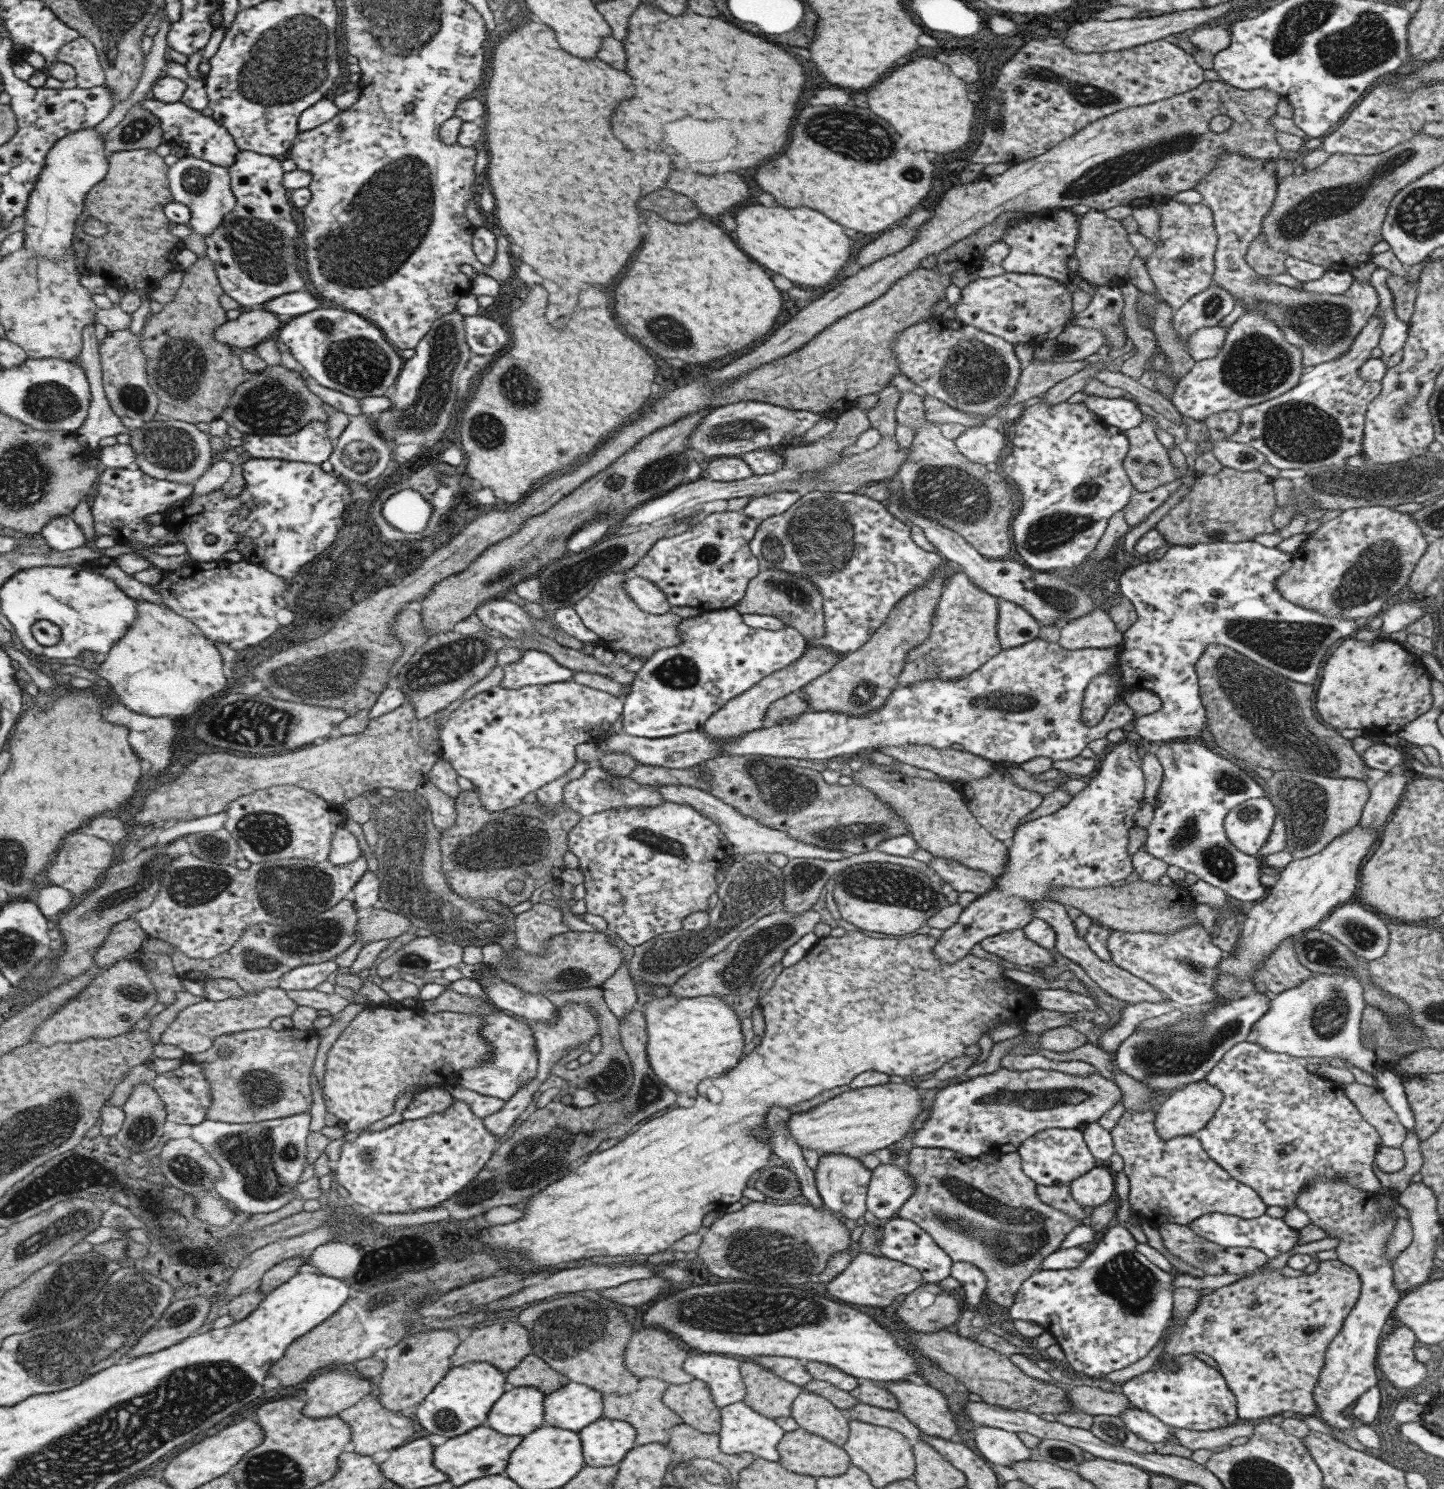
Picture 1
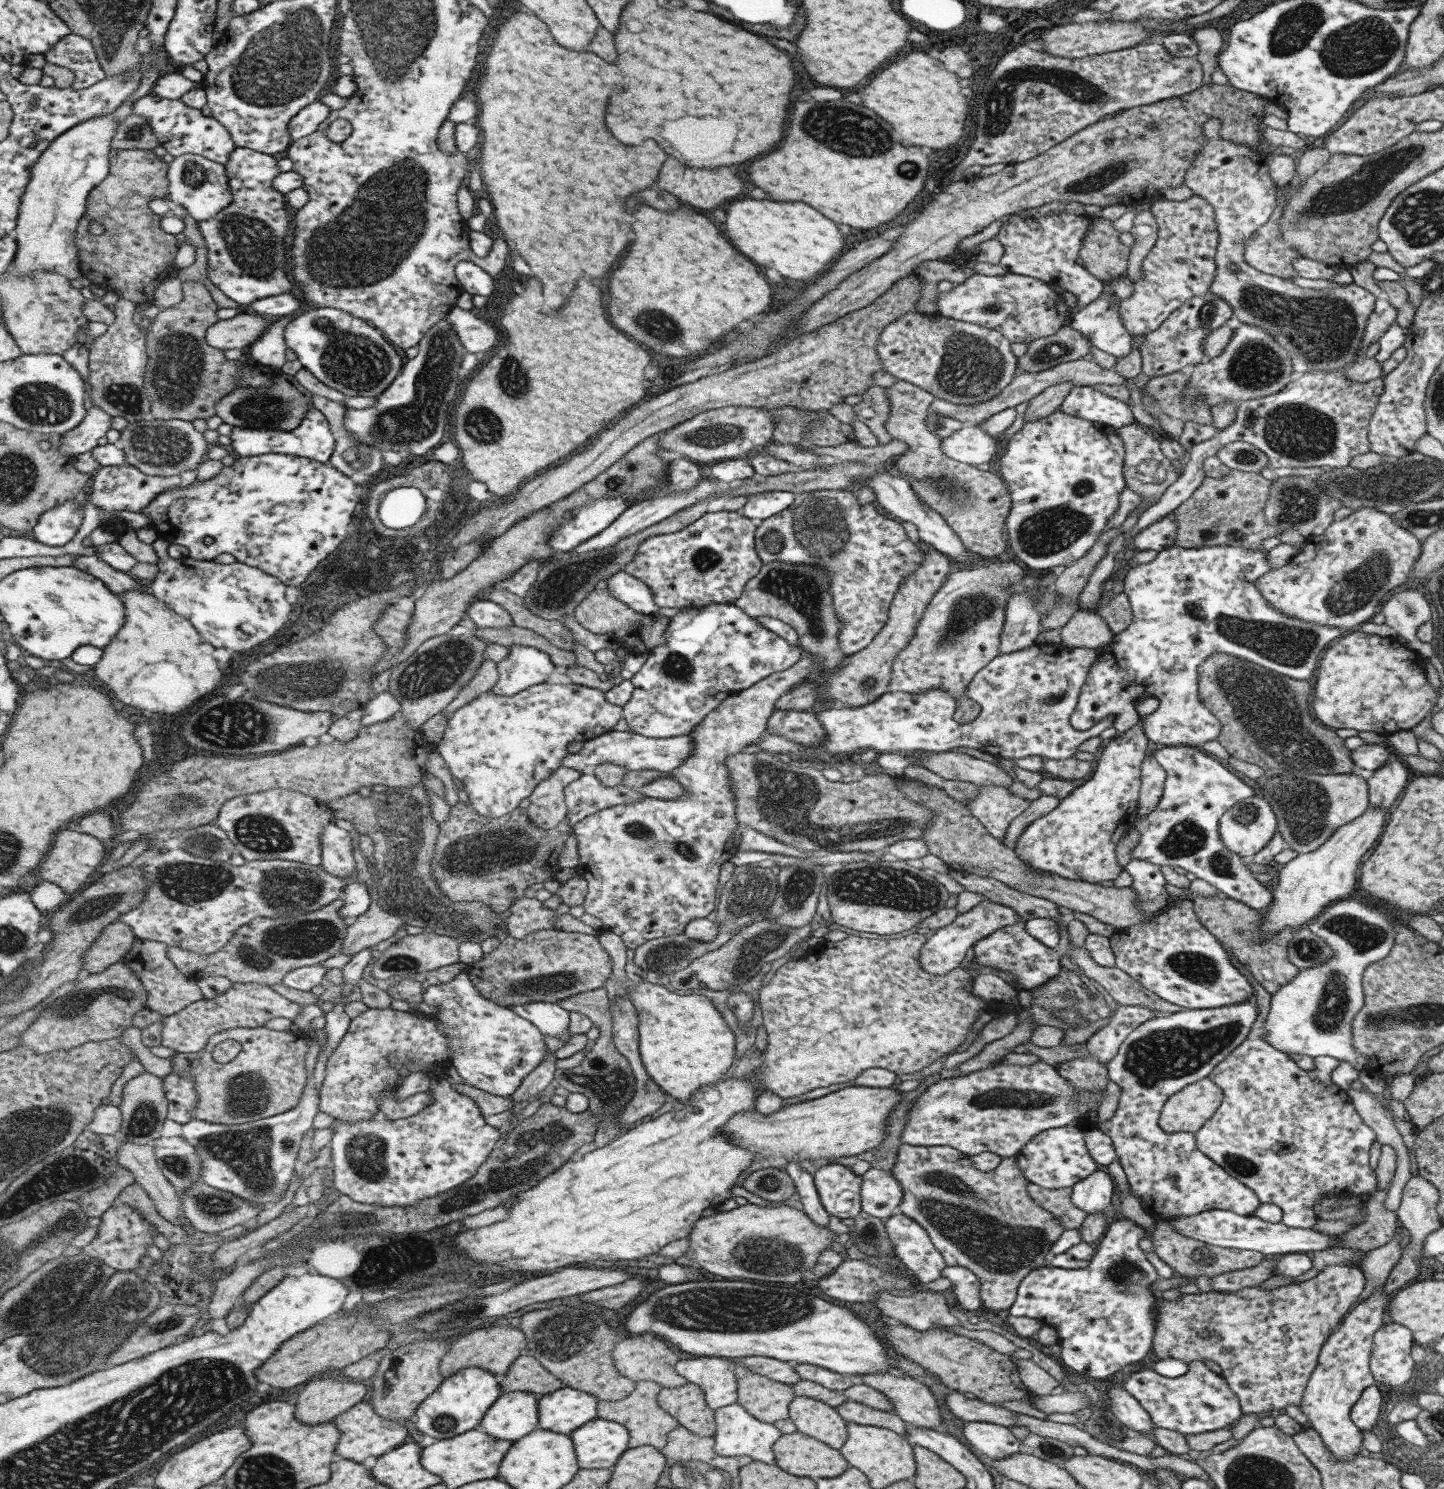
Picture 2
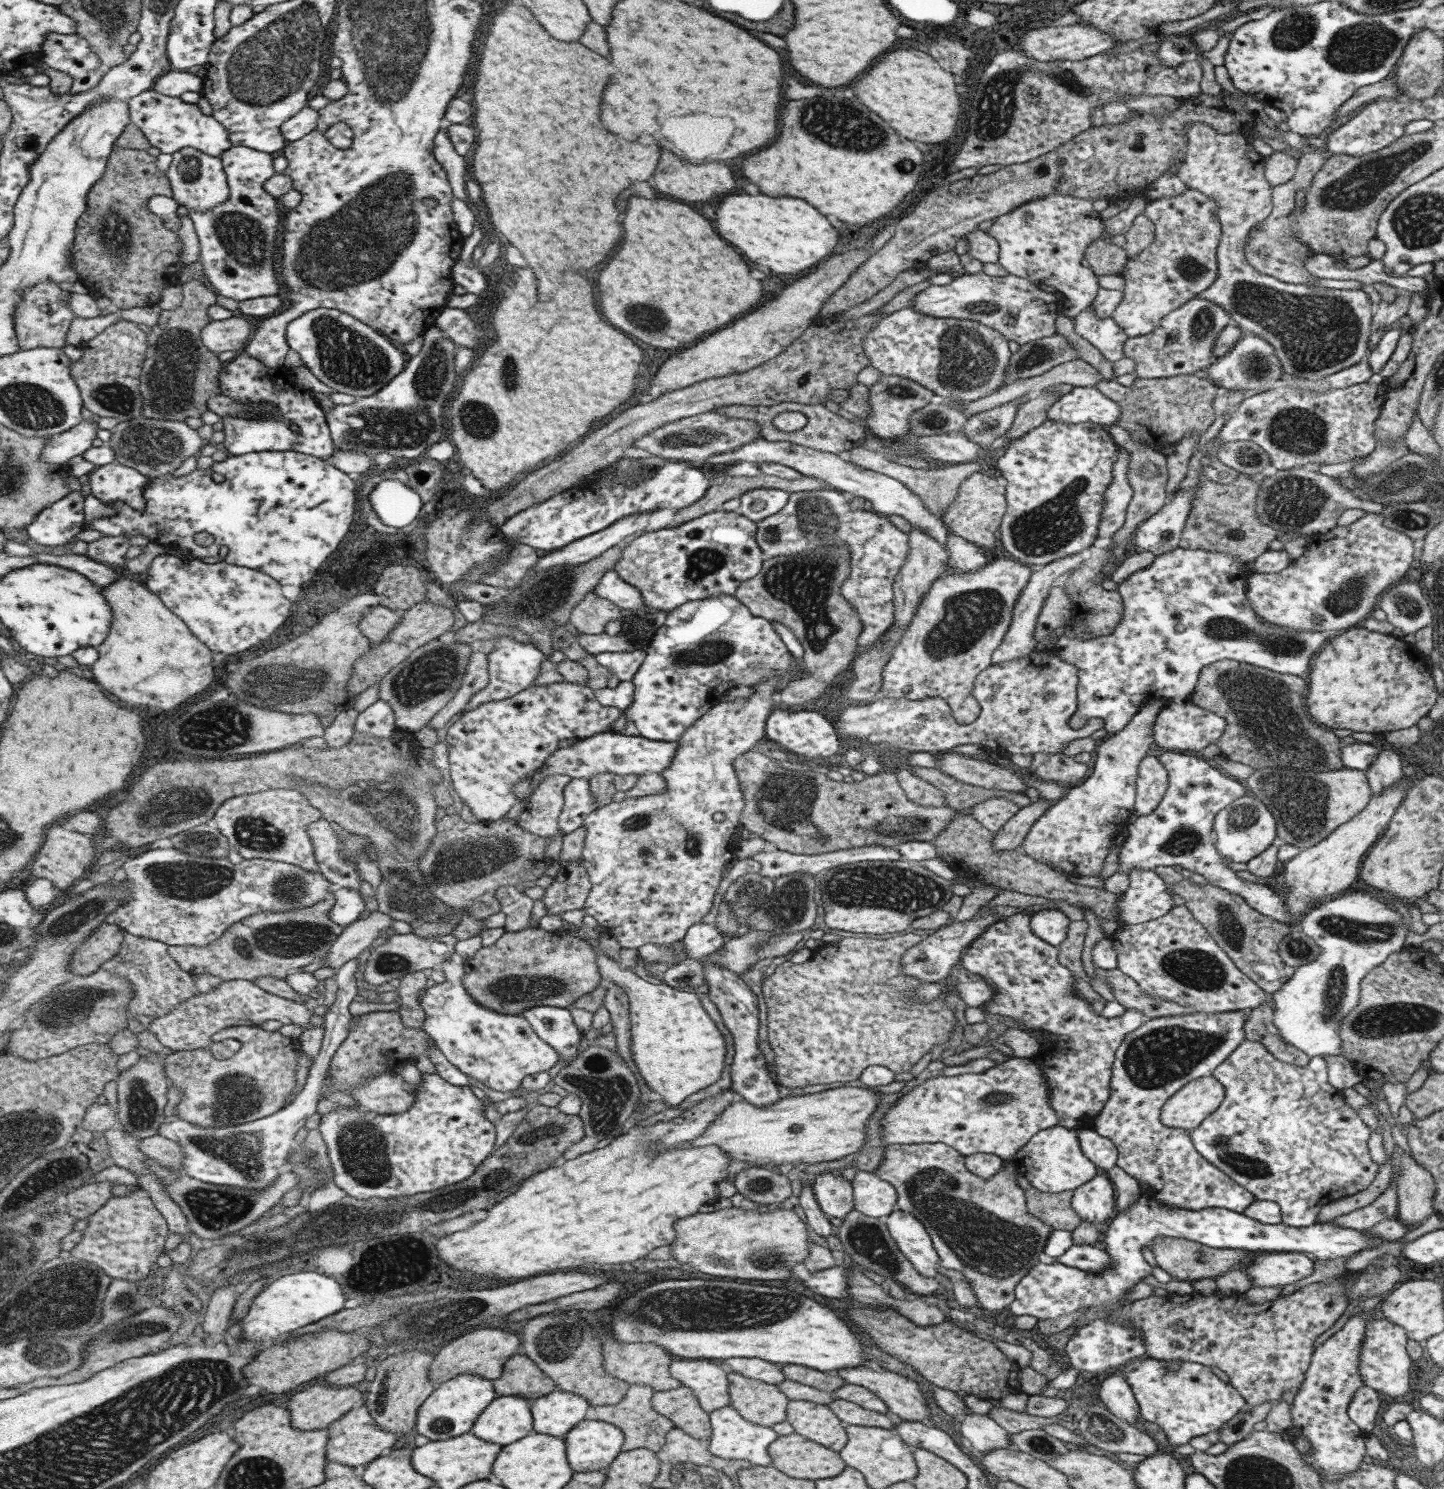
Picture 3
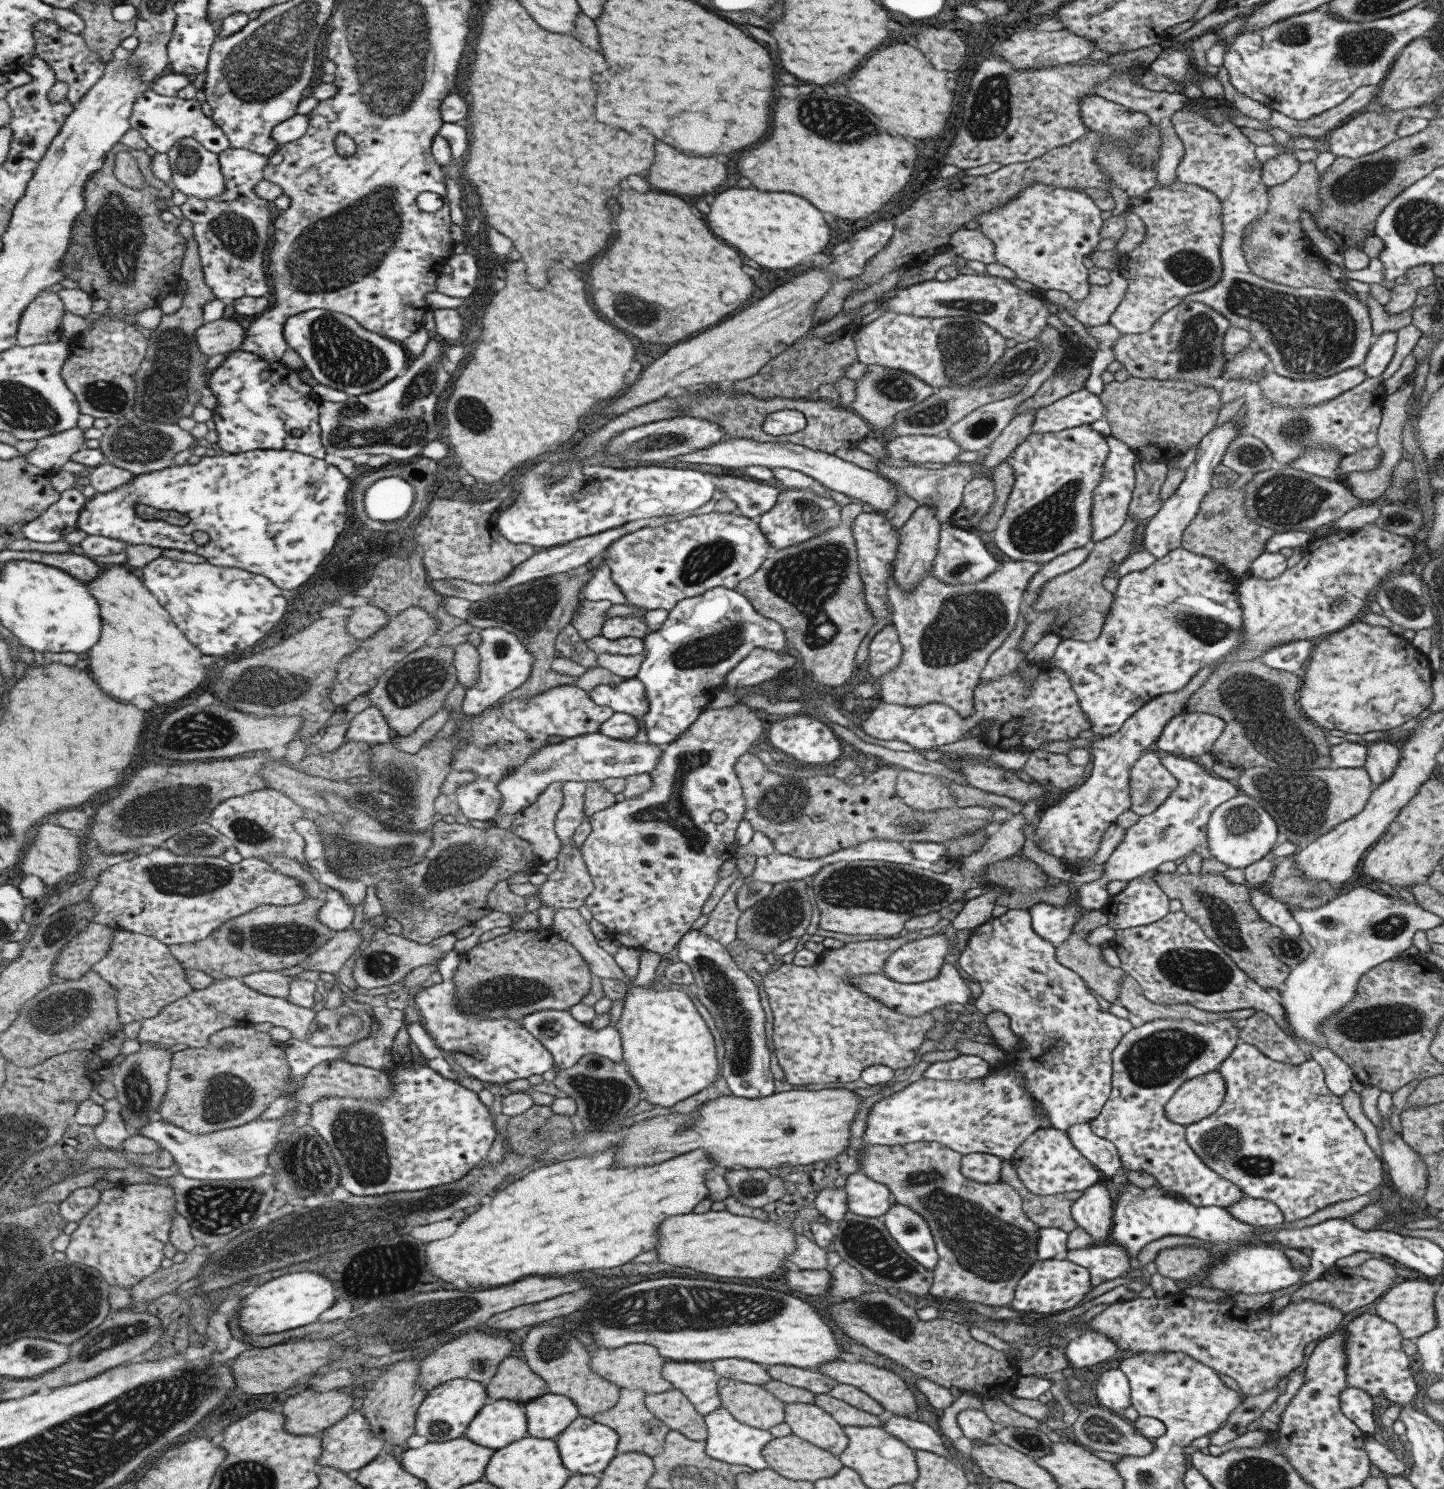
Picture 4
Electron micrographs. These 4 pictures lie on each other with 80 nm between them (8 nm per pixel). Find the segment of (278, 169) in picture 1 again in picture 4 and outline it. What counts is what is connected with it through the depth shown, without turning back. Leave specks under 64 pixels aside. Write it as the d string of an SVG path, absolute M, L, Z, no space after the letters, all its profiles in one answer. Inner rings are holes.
M232 147L218 156L226 189L212 199L187 196L180 206L182 216L192 222L194 236L199 241L206 283L217 299L230 302L247 297L269 297L273 293L273 284L267 273L267 244L273 240L273 214L271 204L256 193L256 188L264 180L270 156Z

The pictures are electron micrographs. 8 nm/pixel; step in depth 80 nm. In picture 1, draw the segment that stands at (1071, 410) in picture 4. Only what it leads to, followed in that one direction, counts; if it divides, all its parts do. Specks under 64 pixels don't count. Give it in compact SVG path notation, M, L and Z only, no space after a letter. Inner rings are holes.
M1077 391L1066 401L1071 404L1082 402L1087 410L1096 414L1108 426L1122 431L1135 428L1143 420L1143 416L1135 404L1131 400L1123 398L1103 398Z

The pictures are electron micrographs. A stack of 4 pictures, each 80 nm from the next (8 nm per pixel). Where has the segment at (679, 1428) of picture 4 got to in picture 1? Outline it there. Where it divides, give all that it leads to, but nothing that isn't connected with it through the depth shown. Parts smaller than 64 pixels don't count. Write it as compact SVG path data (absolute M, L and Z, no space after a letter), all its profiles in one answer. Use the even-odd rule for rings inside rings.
M693 1379L683 1384L668 1384L661 1399L683 1424L705 1434L718 1434L720 1409L711 1400L704 1382Z

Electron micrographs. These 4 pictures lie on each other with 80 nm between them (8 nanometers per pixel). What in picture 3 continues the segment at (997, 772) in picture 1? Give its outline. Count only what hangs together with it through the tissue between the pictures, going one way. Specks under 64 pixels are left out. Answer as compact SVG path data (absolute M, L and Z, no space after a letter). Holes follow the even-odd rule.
M991 797L969 810L977 822L995 834L996 830L999 830L999 827L1019 810L1019 806L1001 797Z

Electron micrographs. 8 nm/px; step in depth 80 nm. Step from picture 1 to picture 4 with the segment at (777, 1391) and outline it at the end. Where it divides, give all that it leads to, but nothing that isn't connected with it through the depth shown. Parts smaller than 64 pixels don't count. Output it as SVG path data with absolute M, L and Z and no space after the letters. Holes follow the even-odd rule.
M720 1377L718 1395L720 1406L747 1426L768 1430L784 1422L784 1402L777 1400L761 1385Z

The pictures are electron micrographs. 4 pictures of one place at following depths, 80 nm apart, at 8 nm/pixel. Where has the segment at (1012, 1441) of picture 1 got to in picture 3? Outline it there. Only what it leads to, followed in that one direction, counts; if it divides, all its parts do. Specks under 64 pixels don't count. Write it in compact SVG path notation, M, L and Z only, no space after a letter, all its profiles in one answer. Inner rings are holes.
M969 1413L959 1418L958 1429L980 1454L998 1448L1012 1448L1008 1440L1009 1434L987 1414Z

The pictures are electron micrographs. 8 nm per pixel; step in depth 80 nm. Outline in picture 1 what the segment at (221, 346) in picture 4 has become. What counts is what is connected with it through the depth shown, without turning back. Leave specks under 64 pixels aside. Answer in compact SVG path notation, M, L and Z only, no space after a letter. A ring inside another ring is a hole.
M264 307L253 309L252 311L241 314L237 320L227 321L225 325L221 326L217 330L218 341L241 349L249 348L249 346L255 347L265 339L277 334L286 324L287 320L281 314L275 314Z

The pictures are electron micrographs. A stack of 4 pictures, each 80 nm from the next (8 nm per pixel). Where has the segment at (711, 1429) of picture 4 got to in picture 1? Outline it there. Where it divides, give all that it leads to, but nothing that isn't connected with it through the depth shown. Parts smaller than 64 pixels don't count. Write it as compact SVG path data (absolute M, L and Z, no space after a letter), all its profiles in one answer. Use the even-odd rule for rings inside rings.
M742 1400L720 1408L720 1429L718 1432L718 1447L721 1453L731 1455L750 1453L755 1458L763 1458L769 1462L778 1462L779 1453L776 1446L783 1436L774 1419L765 1418L762 1414L751 1410Z

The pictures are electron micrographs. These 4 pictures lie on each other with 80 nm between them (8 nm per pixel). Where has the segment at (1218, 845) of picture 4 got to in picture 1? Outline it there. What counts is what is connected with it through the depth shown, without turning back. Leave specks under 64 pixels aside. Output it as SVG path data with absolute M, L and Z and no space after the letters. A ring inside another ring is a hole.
M1267 796L1250 798L1234 806L1223 819L1228 841L1243 854L1255 856L1272 829L1276 808Z

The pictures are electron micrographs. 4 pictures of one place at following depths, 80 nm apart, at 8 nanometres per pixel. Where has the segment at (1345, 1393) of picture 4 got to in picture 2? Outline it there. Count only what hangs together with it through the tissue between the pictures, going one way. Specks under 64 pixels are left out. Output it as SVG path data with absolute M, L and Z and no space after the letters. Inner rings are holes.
M1374 1385L1361 1391L1359 1398L1351 1405L1349 1418L1360 1430L1371 1430L1381 1410L1381 1393Z

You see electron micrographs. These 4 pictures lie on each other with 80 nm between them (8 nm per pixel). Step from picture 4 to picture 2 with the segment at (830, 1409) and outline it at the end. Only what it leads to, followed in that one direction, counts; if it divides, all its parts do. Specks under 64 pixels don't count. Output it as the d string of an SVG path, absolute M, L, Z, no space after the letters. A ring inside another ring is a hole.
M845 1401L834 1407L837 1414L847 1423L854 1422L863 1426L876 1426L892 1430L897 1434L904 1436L904 1432L909 1428L909 1424L903 1422L892 1411L883 1412L875 1410L869 1406L859 1404L858 1402Z

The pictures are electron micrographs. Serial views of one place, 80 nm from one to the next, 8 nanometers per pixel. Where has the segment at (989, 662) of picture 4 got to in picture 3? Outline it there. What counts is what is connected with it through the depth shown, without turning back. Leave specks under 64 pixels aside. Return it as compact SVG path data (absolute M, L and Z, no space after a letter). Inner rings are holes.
M1075 553L1071 554L1071 556L1068 555L1067 558L1059 558L1059 560L1051 562L1051 564L1047 564L1047 566L1034 568L1034 572L1032 572L1027 584L1025 584L1013 605L1010 625L1003 636L1002 642L993 650L990 664L998 664L998 662L1001 663L1006 660L1021 658L1034 651L1034 647L1038 642L1033 637L1033 630L1035 630L1034 626L1037 615L1045 598L1048 596L1055 582L1060 580L1063 575L1069 573L1071 569L1075 569L1077 565L1081 564L1084 557L1085 555L1083 554Z

